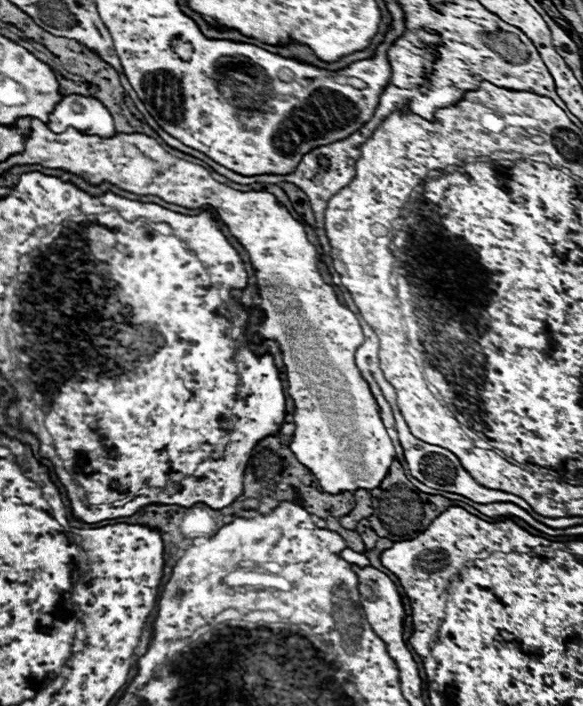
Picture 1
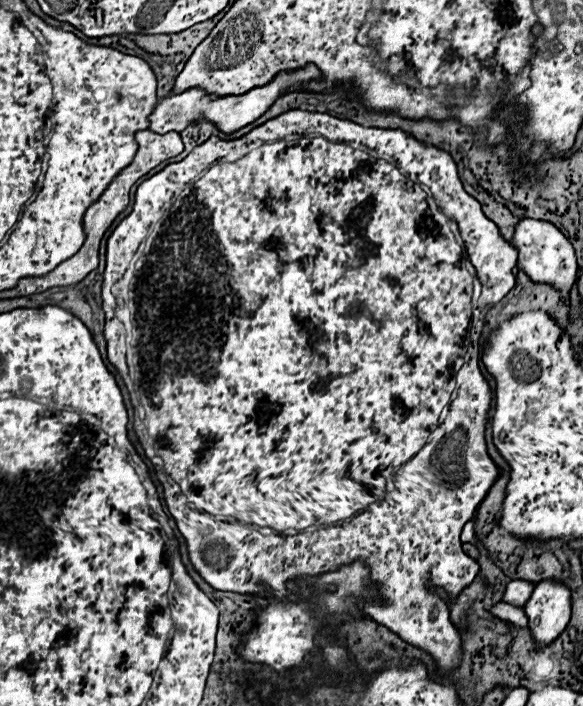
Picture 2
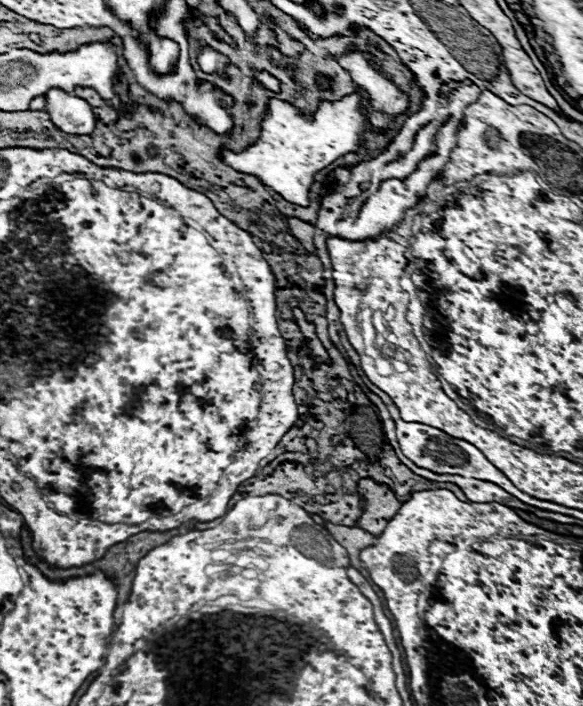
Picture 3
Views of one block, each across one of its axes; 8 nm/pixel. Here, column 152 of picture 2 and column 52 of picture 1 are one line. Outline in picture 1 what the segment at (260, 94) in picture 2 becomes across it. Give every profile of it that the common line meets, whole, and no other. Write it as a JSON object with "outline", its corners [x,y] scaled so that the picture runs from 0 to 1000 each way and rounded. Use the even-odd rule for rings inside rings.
{"outline":[[[117,133],[93,156],[82,161],[82,176],[89,187],[103,190],[113,181],[130,181],[137,187],[158,187],[161,193],[196,193],[196,167],[182,150],[154,136]]]}

